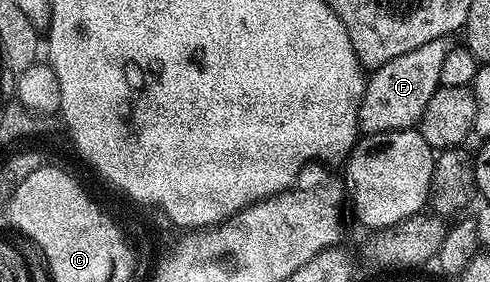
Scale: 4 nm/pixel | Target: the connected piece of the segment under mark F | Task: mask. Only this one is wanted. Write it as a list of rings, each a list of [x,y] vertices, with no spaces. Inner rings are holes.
[[[447,38],[429,40],[429,44],[413,48],[413,52],[405,52],[405,56],[389,60],[389,64],[374,67],[372,74],[375,75],[367,78],[367,87],[359,109],[360,131],[369,135],[418,127],[425,112],[425,104],[429,104],[433,92],[440,88],[441,63],[445,56],[449,56],[451,48],[452,43]]]

